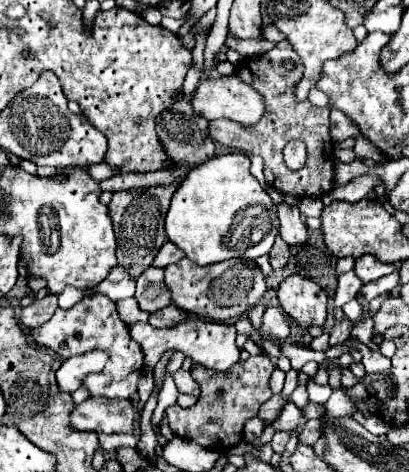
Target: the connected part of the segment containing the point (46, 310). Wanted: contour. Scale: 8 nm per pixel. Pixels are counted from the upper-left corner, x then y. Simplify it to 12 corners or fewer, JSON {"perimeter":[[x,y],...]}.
{"perimeter":[[57,295],[21,309],[21,323],[41,327],[57,309]]}

